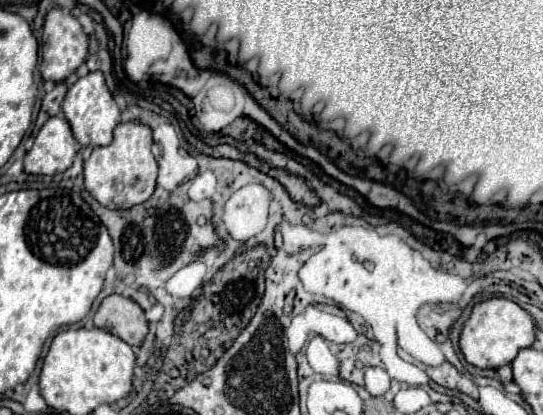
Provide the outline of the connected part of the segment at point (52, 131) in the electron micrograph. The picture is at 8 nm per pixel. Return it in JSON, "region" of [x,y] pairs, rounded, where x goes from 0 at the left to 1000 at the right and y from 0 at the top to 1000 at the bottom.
{"region":[[[96,282],[81,296],[44,378],[44,412],[59,422],[118,417],[144,364],[144,345],[118,282]]]}

